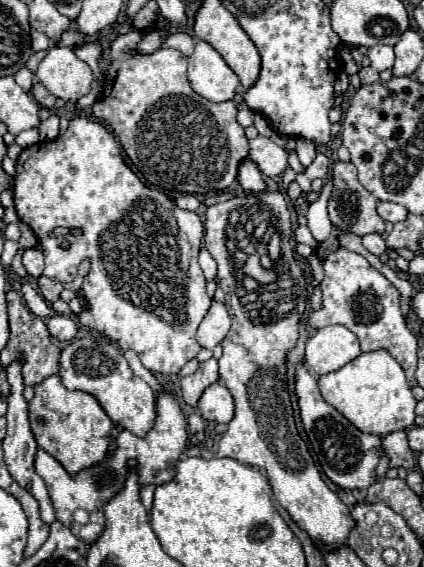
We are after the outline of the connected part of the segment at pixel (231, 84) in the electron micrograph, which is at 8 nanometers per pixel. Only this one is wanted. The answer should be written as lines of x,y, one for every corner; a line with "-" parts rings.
198,41
194,53
188,57
188,81
198,95
212,103
234,99
240,85
238,75
206,41

